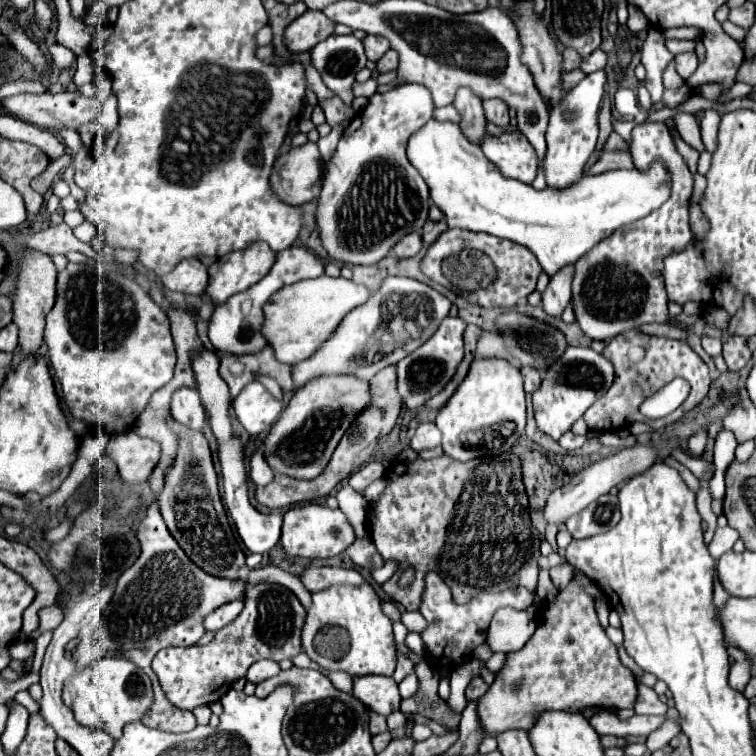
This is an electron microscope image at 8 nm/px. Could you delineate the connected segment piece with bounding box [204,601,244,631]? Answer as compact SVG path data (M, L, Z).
M232 601L232 603L226 603L226 605L218 607L216 611L212 611L204 619L204 629L206 631L218 631L218 629L226 627L232 619L236 619L240 615L242 607L244 607L244 601Z

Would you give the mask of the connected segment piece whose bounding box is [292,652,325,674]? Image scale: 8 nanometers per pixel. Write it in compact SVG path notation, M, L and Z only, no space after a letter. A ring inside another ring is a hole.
M304 652L298 654L292 659L292 662L297 667L316 669L322 674L325 673L325 669L320 667L317 663L313 662Z

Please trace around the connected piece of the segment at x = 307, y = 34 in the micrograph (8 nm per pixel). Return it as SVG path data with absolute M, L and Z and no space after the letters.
M306 11L300 19L294 19L284 31L284 45L290 53L310 51L316 43L334 33L334 25L322 11Z

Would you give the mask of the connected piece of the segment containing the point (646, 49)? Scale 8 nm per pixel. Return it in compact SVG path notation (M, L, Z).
M648 27L648 35L644 39L644 45L642 45L642 63L646 67L646 77L644 77L644 83L646 83L646 89L650 91L650 97L652 97L652 107L656 103L660 103L662 99L662 91L664 91L664 85L662 85L662 73L668 65L670 59L674 59L674 55L666 49L664 45L664 35L658 27Z

